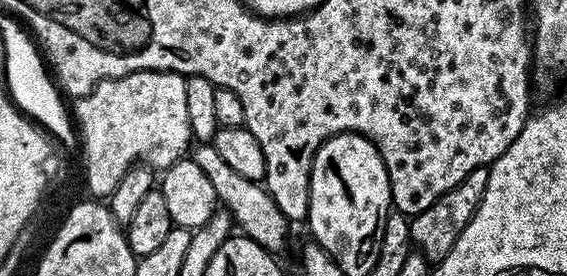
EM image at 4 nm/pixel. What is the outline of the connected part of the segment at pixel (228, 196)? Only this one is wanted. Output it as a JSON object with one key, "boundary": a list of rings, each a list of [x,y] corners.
{"boundary":[[[212,143],[197,144],[191,150],[190,158],[207,174],[208,181],[212,182],[212,187],[216,191],[219,204],[229,211],[239,232],[246,238],[256,241],[271,254],[280,254],[288,241],[290,222],[280,212],[265,186],[255,180],[241,177],[236,169],[229,168]]]}

